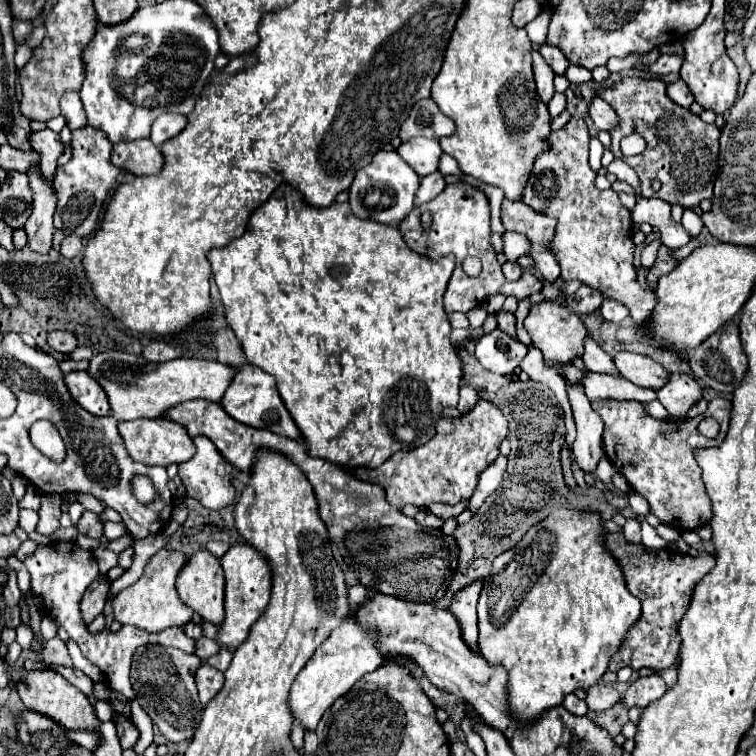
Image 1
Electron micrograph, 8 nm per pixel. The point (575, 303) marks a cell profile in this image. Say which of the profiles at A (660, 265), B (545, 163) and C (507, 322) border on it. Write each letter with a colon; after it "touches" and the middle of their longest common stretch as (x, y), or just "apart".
A: apart
B: touches (594, 288)
C: apart

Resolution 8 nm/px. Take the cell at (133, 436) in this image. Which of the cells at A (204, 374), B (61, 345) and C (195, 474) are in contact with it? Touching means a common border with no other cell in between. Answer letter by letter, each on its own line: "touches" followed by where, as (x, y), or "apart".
A: touches (139, 418)
B: apart
C: touches (193, 454)

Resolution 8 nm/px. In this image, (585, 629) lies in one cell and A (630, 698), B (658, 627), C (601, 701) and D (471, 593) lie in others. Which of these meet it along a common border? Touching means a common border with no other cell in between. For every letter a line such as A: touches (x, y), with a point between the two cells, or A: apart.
A: apart
B: touches (628, 590)
C: touches (592, 685)
D: touches (477, 615)

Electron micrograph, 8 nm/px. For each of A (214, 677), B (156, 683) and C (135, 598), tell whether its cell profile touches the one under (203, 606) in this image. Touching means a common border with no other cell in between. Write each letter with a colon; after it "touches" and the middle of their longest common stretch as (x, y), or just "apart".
A: apart
B: apart
C: touches (176, 589)

